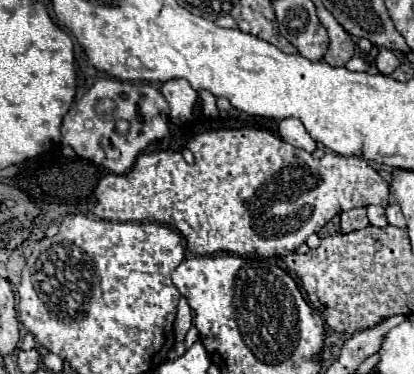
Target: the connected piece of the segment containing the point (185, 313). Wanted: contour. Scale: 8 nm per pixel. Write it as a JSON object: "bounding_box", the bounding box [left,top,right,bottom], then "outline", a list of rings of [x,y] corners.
{"bounding_box":[174,299,192,339],"outline":[[[180,299],[180,303],[178,303],[178,315],[176,315],[176,323],[174,323],[176,337],[184,339],[190,327],[192,327],[192,311],[190,311],[186,299]]]}

